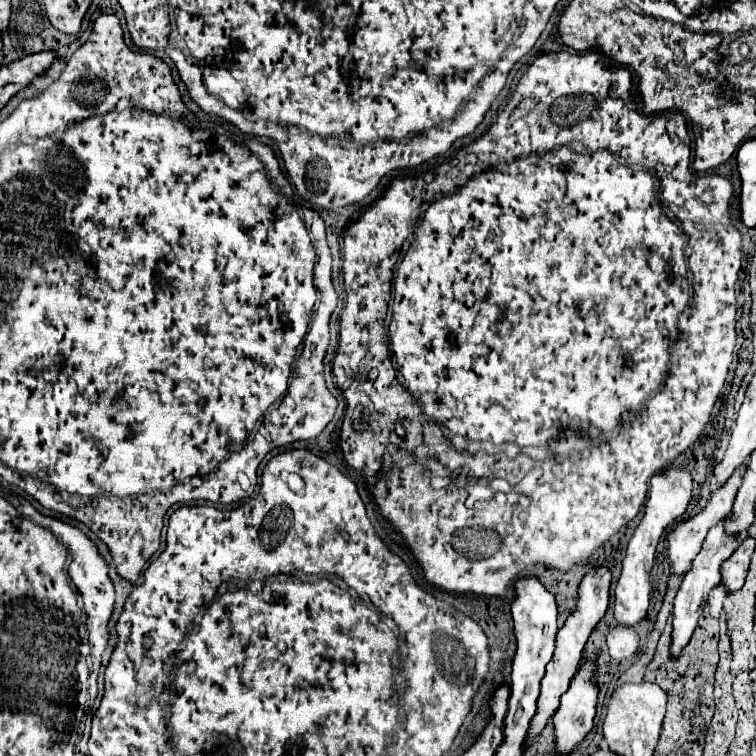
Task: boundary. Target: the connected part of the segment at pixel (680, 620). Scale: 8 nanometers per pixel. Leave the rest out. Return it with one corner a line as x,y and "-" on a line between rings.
723,523
715,525
713,529
709,529
707,533
707,539
705,543
701,545
701,551
699,555
693,559
693,565
691,565
691,571
685,575
679,591
677,591
677,597
675,597
675,607
673,607
673,633
671,633
671,659
677,659
683,651
683,647
689,643
691,635
693,635
693,629
697,627
697,621
705,609
705,601
707,601
707,595
709,591
719,585
721,581
721,563
725,559
729,559
731,551
743,541
743,537
729,537
723,533

